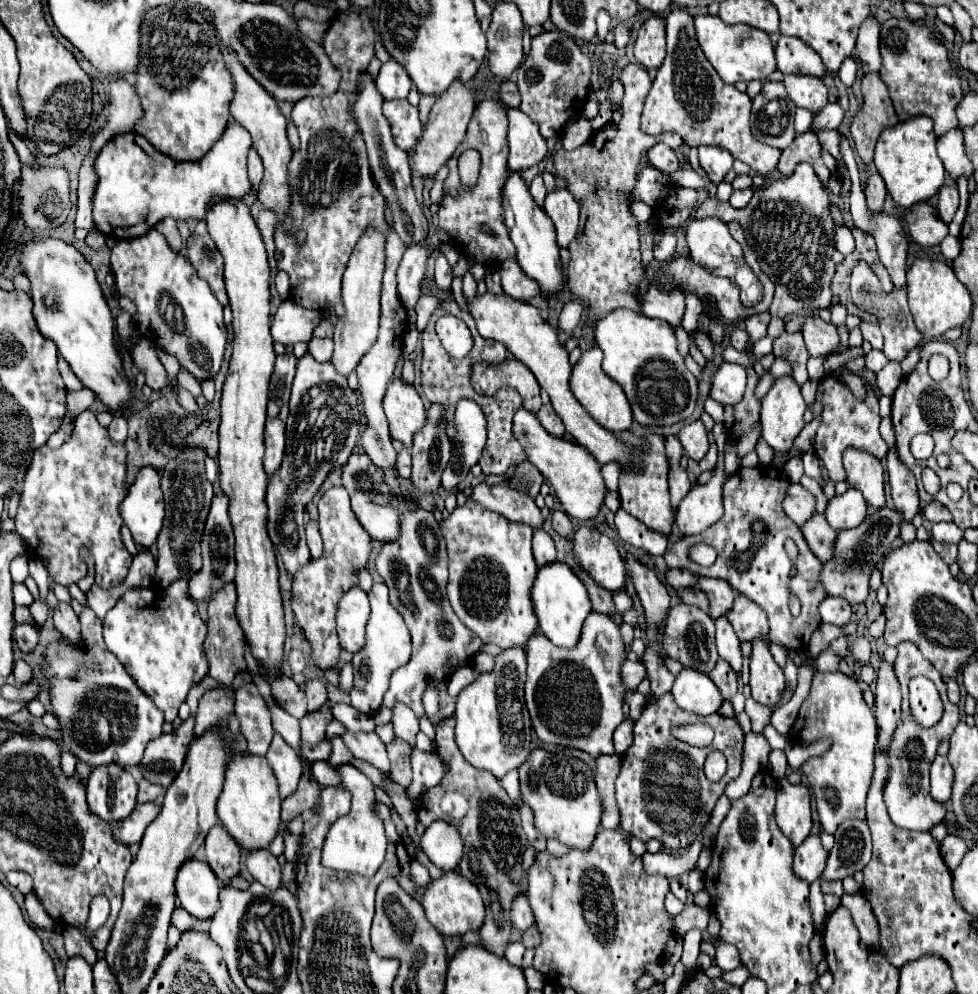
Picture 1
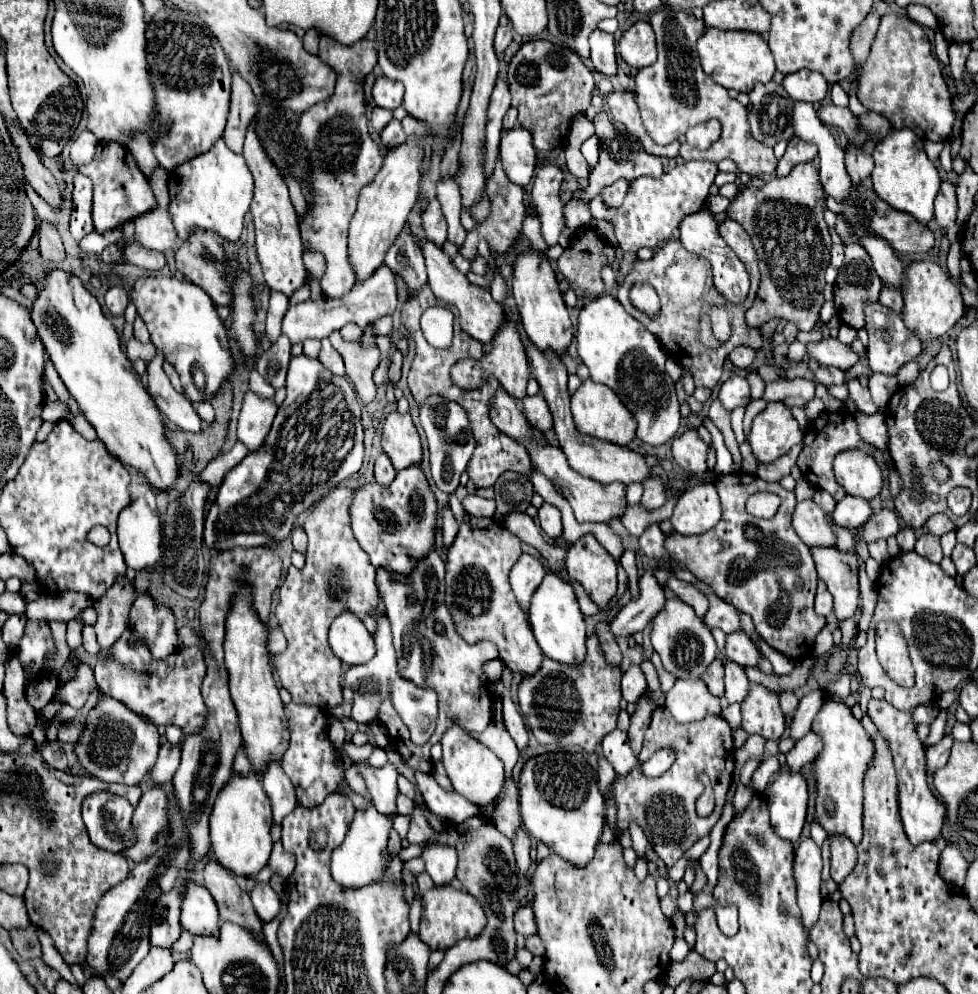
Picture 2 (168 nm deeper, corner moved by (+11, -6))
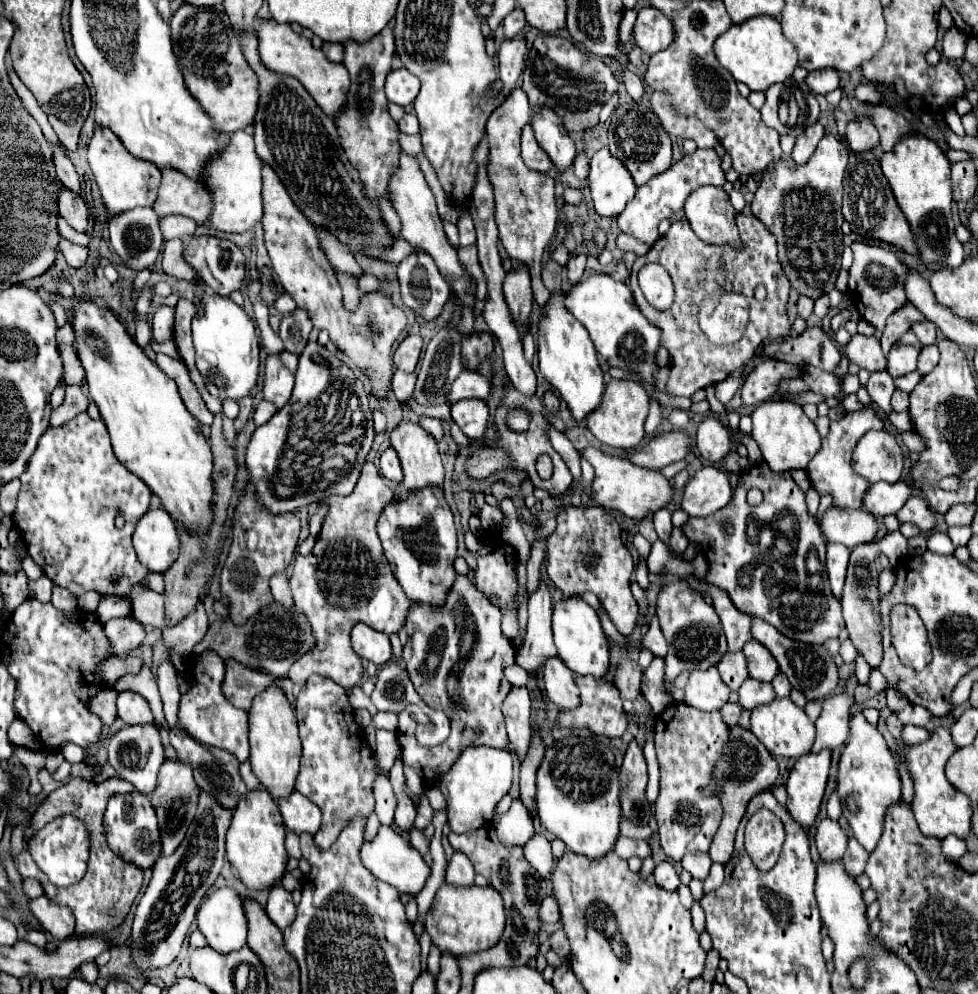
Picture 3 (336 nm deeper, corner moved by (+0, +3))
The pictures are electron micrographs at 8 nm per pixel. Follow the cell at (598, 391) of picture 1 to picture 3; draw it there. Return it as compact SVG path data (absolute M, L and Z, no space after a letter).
M612 379L606 389L602 403L596 411L586 417L586 427L596 439L616 449L634 449L644 437L644 421L648 415L648 395L644 387L628 379Z

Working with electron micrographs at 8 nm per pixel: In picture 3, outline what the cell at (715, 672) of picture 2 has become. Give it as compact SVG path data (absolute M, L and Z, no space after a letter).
M728 651L728 653L724 655L724 659L720 659L720 663L718 663L718 671L720 671L722 681L736 693L738 687L740 687L740 685L744 683L744 679L748 677L744 653L742 653L742 651L738 651L738 653Z

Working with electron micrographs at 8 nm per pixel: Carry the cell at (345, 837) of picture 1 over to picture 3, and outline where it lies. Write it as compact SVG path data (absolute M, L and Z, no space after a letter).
M380 825L376 837L362 845L360 861L364 863L364 867L374 877L378 877L380 881L396 887L400 893L406 893L406 895L416 895L424 887L424 883L426 883L426 879L430 875L430 867L424 863L422 855L414 847L410 847L400 837L400 833L394 831L394 827L390 827L390 825Z

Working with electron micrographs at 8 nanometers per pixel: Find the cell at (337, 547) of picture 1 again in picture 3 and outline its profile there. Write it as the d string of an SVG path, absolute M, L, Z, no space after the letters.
M364 463L360 479L348 497L336 495L324 499L328 513L322 521L316 545L308 557L298 555L294 559L290 577L294 611L302 613L308 619L312 635L316 639L316 645L300 655L288 671L288 677L294 685L304 687L312 673L320 673L334 679L344 689L356 687L364 669L360 657L352 653L352 625L362 621L372 629L388 635L398 633L404 625L410 601L392 575L374 529L382 507L390 503L392 497L394 491L384 483L376 465Z

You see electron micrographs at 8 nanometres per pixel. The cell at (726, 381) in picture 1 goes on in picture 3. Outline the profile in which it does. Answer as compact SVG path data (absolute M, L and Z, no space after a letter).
M766 361L756 365L740 389L742 403L746 407L754 407L754 405L760 405L762 401L768 401L770 397L776 395L778 381L794 375L798 375L796 365L790 365L790 363Z

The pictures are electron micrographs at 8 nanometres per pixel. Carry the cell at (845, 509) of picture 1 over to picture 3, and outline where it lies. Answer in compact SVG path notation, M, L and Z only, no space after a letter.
M898 481L898 483L874 483L864 495L862 509L868 511L874 517L884 517L898 513L906 499L912 495L912 485L908 481Z

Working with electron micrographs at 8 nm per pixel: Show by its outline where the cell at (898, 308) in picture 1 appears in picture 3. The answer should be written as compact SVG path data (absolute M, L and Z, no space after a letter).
M906 331L900 341L896 341L888 353L888 373L892 377L906 375L916 369L916 359L922 351L920 339L912 331Z

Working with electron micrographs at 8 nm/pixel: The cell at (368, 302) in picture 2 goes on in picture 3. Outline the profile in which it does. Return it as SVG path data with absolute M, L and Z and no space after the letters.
M364 273L356 281L358 281L358 293L360 293L360 297L364 297L368 293L380 291L380 285L382 285L382 281L376 275L372 275L372 273Z

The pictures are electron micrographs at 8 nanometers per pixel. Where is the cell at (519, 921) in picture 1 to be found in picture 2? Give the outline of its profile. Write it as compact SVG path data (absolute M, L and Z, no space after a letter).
M523 906L517 910L515 916L515 932L521 936L531 936L537 932L537 924L535 924L535 916L533 916L533 908L531 906Z

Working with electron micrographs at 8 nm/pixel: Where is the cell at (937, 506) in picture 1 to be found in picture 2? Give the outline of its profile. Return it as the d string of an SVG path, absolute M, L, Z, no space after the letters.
M935 514L935 516L931 516L931 518L927 520L925 528L927 528L931 534L935 534L935 536L943 536L945 532L955 532L955 530L957 530L957 526L955 526L955 524L949 520L949 516L945 516L945 514Z

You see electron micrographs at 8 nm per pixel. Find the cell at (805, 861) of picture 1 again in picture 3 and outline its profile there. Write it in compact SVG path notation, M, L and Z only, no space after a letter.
M824 819L816 829L814 843L816 843L816 849L824 861L836 861L846 851L848 835L844 833L844 829L838 823Z

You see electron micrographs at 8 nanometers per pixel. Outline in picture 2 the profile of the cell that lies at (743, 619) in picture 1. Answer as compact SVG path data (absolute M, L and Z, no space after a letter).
M735 632L733 636L727 636L725 660L735 662L737 666L743 666L743 668L749 668L749 666L757 668L759 652L757 648L753 648L753 644L749 644L749 636L745 636L745 632Z

